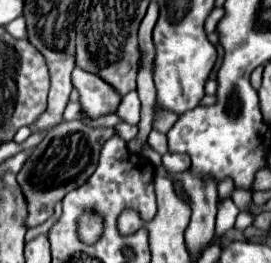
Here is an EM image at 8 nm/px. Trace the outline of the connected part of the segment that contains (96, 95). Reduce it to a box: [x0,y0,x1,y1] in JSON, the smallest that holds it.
[72,67,122,119]

